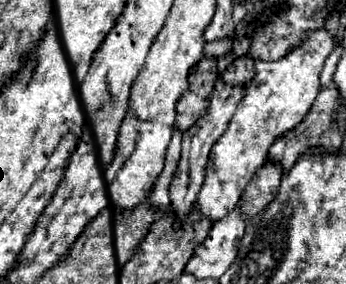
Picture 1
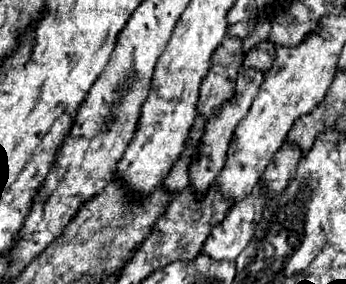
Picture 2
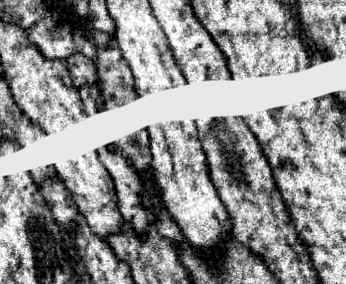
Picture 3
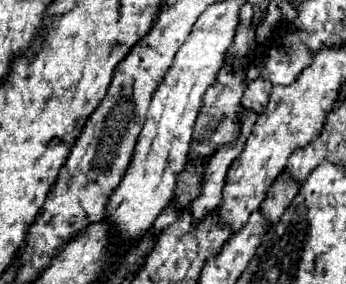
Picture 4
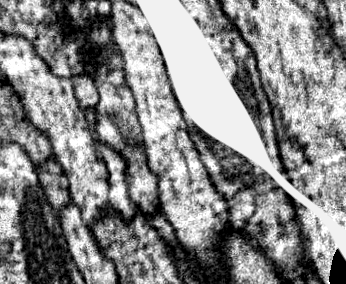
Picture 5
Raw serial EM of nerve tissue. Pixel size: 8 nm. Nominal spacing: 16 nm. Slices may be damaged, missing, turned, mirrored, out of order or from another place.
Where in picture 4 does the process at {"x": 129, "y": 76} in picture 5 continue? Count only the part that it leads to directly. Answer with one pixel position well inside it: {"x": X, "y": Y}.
{"x": 163, "y": 149}

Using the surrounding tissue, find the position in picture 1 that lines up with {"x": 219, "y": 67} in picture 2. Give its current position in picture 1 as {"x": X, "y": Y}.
{"x": 195, "y": 86}

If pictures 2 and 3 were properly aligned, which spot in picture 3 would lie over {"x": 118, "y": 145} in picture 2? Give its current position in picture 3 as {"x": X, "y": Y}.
{"x": 226, "y": 193}

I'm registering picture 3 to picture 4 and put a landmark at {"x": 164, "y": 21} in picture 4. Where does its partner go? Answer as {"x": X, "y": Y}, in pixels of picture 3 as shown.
{"x": 179, "y": 4}

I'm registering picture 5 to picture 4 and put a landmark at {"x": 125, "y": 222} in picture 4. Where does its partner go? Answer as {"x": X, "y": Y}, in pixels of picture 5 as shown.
{"x": 203, "y": 229}

